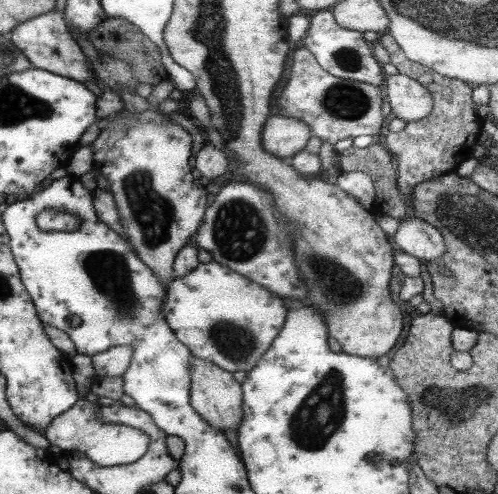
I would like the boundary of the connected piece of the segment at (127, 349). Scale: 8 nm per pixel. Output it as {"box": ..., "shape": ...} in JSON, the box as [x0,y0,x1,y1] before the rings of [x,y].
{"box":[93,346,131,380],"shape":[[[115,346],[93,355],[93,380],[96,377],[111,378],[111,376],[119,376],[127,371],[131,359],[131,346]]]}

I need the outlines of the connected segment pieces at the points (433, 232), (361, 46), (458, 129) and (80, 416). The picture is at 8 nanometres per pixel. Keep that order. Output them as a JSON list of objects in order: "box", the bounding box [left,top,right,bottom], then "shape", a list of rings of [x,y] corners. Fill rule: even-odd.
[{"box":[390,217,446,262],"shape":[[[418,217],[400,221],[390,238],[395,249],[419,259],[420,262],[443,256],[446,246],[441,233]]]},{"box":[302,9,383,86],"shape":[[[330,9],[320,10],[309,21],[309,28],[302,38],[303,47],[305,47],[314,56],[317,64],[342,79],[351,79],[371,86],[381,86],[383,74],[381,73],[382,64],[375,60],[371,48],[361,36],[360,32],[341,28],[332,17]]]},{"box":[377,32,481,198],"shape":[[[386,32],[379,33],[377,41],[388,52],[389,62],[395,66],[397,72],[416,80],[432,96],[432,111],[428,116],[405,122],[401,130],[388,131],[385,136],[385,146],[396,167],[396,187],[402,196],[411,198],[416,184],[453,172],[461,161],[472,157],[481,120],[474,112],[472,86],[411,62]]]},{"box":[44,399,149,467],"shape":[[[77,399],[77,402],[65,412],[58,414],[48,425],[44,437],[49,445],[62,452],[79,451],[89,461],[100,467],[131,464],[145,454],[149,437],[139,429],[122,424],[108,423],[98,419],[97,404]]]}]

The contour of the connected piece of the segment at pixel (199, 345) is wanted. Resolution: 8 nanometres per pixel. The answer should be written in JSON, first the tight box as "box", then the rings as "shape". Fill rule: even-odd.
{"box":[161,260,287,372],"shape":[[[212,260],[199,263],[185,276],[174,277],[166,288],[164,303],[161,305],[163,319],[173,332],[173,337],[189,349],[189,353],[197,358],[211,361],[224,372],[248,372],[253,369],[263,352],[271,346],[282,328],[287,310],[275,294],[271,294],[260,284],[229,270]]]}

